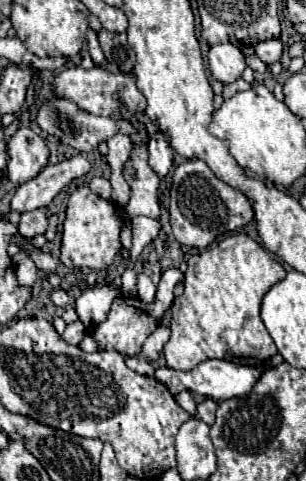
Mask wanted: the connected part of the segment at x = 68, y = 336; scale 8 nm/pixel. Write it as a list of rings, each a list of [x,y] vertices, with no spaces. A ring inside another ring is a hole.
[[[77,320],[77,322],[69,324],[69,326],[67,326],[67,330],[63,332],[63,340],[65,340],[65,342],[69,342],[69,344],[75,344],[75,346],[77,346],[85,336],[87,336],[87,330],[85,330],[85,326],[83,326],[83,322],[81,322],[81,320]]]

